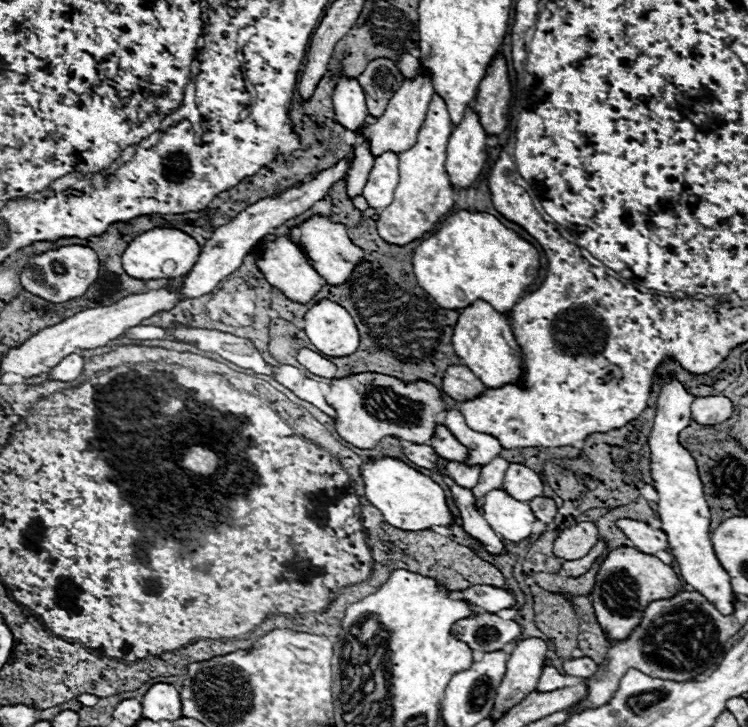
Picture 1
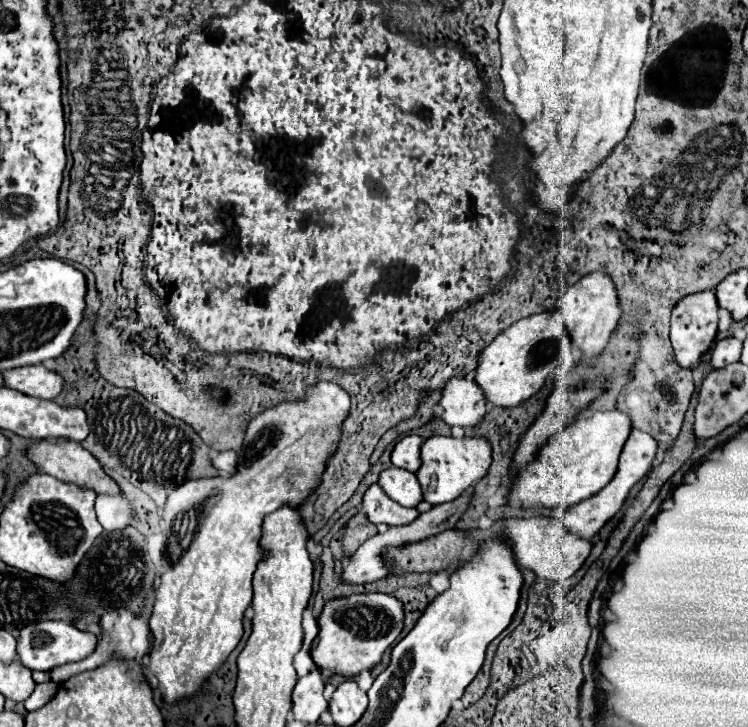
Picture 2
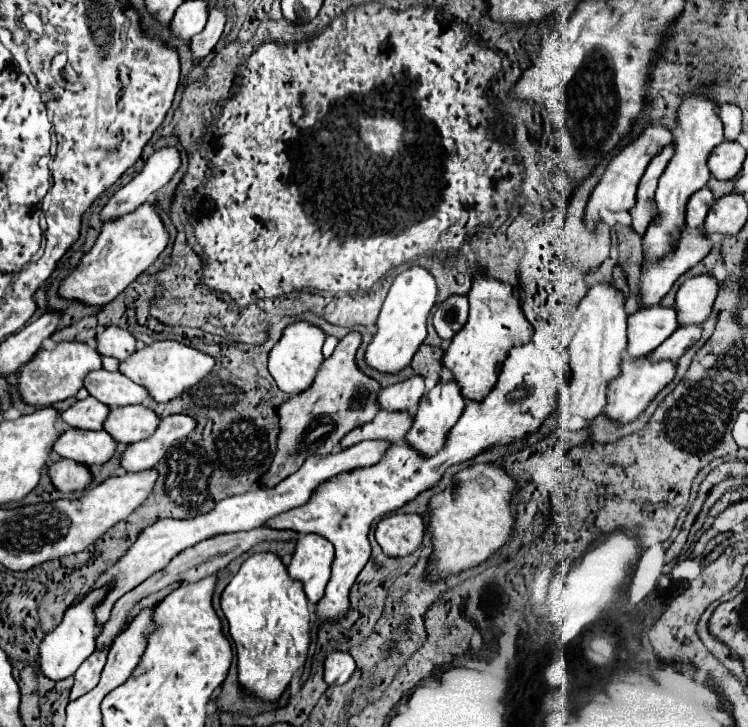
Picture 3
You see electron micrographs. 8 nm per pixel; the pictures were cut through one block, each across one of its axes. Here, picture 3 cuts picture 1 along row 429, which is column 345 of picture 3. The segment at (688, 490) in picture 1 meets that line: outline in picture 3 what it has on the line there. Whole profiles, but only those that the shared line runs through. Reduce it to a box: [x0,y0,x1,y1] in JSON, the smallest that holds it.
[324,652,356,686]

